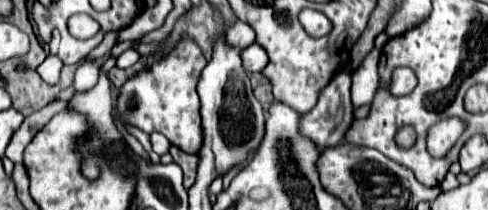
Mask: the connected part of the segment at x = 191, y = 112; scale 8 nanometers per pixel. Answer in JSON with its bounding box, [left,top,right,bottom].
[114,40,206,154]

